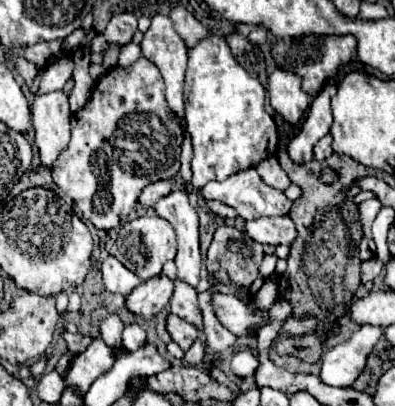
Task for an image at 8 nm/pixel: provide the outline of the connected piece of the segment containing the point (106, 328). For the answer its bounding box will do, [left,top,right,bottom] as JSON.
[100,312,128,356]

